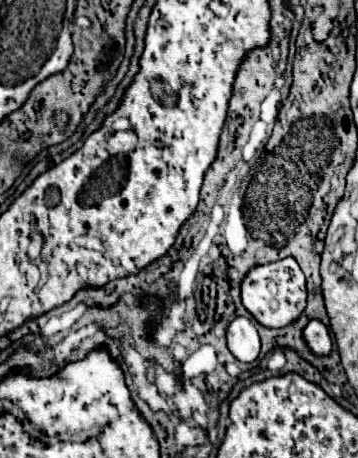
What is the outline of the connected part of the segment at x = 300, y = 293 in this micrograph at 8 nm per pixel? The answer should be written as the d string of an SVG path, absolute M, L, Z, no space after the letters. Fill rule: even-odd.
M294 258L276 260L264 266L254 266L240 284L240 298L244 308L266 328L284 328L292 324L306 308L306 276Z

